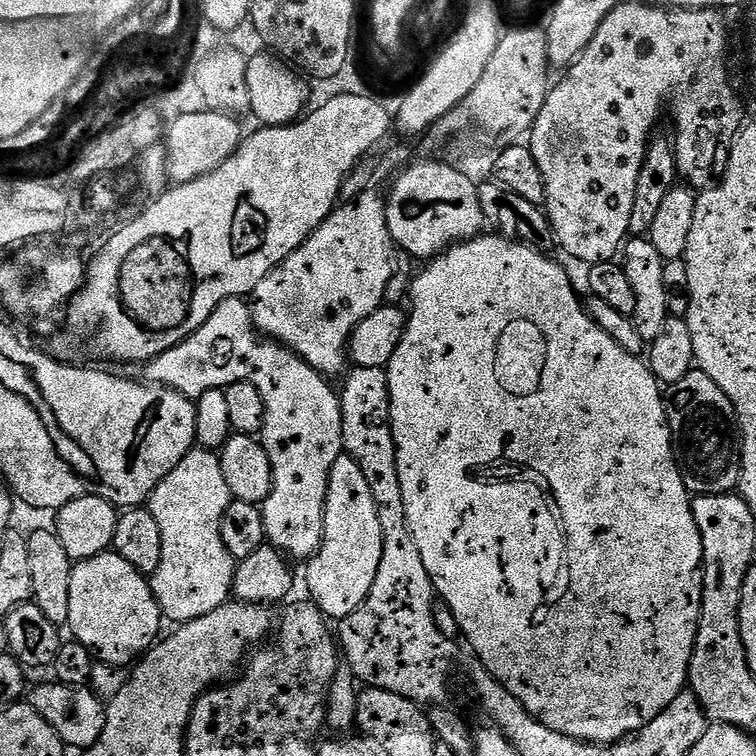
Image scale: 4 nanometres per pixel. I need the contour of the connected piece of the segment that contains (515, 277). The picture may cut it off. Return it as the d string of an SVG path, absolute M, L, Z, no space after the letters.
M481 234L475 236L473 240L466 240L463 244L454 244L447 252L435 257L431 262L425 263L424 268L415 273L412 287L410 289L410 305L412 312L407 313L408 325L404 328L402 342L398 342L398 350L394 350L394 358L390 358L387 366L388 389L390 390L390 418L392 419L392 433L396 443L396 461L398 462L398 474L402 482L402 498L406 506L406 522L410 534L414 538L414 546L418 546L418 554L422 554L422 566L426 566L426 574L430 574L435 595L450 610L454 610L454 618L458 618L463 639L468 639L470 647L476 651L476 656L481 660L483 671L487 672L542 726L550 726L550 730L558 730L558 734L566 734L575 740L582 740L585 744L616 744L619 740L627 740L630 736L635 736L637 732L674 698L678 698L680 692L685 691L688 682L688 663L694 650L694 642L698 634L698 622L700 621L700 611L702 610L702 590L704 589L704 551L702 550L702 534L698 530L698 522L694 518L692 509L693 497L686 490L682 482L680 468L676 465L676 451L672 448L672 431L668 425L668 412L664 408L666 399L662 391L662 385L656 376L647 366L647 363L640 356L631 356L622 348L610 334L591 319L586 311L585 301L580 301L578 293L572 289L572 280L568 277L568 272L556 260L544 256L541 249L534 248L528 244L521 244L515 238L509 238L499 234Z

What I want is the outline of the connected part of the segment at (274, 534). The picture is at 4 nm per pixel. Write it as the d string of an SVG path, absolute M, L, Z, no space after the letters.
M233 298L222 302L210 318L190 338L178 346L166 350L158 358L143 365L143 379L149 384L160 384L163 388L178 390L189 400L196 401L206 390L227 388L234 382L250 382L258 386L262 402L266 406L262 443L272 467L272 492L264 499L262 511L266 522L267 543L279 548L293 561L307 562L320 549L324 537L324 511L326 490L330 482L330 466L338 462L344 452L342 442L342 410L337 389L331 388L324 373L314 370L301 358L285 348L283 344L260 335L252 320L252 309L244 298Z

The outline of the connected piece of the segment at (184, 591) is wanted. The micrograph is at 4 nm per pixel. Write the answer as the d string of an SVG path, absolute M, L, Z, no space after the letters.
M199 446L191 448L186 458L158 482L148 497L146 507L154 514L154 522L158 522L158 530L162 533L162 562L158 562L158 570L150 577L150 583L165 621L173 620L173 625L179 626L229 603L238 561L226 550L226 542L222 542L222 514L226 514L226 506L230 506L232 500L219 455L213 449Z

